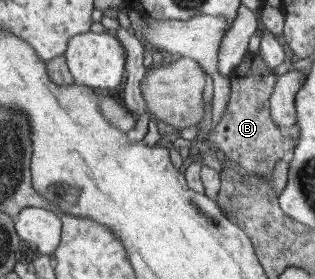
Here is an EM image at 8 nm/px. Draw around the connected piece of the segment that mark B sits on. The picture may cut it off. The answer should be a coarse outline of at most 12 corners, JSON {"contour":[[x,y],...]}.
{"contour":[[249,53],[231,76],[214,142],[255,174],[270,174],[283,136],[269,120],[273,74]]}

